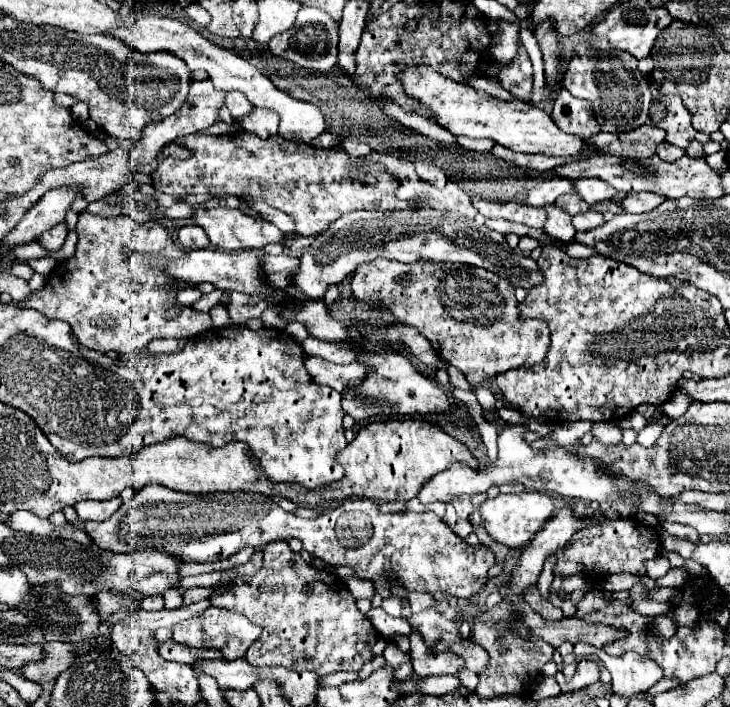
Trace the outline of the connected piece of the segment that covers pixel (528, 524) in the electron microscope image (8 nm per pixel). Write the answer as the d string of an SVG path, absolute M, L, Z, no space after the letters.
M524 491L524 493L510 493L510 495L498 495L494 499L486 499L478 511L480 511L480 515L484 519L484 527L492 539L496 543L516 549L516 547L528 543L534 537L534 533L542 529L542 525L554 511L554 503L552 503L552 497L546 493Z

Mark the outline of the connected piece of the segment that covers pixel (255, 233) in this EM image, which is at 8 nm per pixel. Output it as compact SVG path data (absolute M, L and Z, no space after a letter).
M196 205L192 209L190 217L198 227L202 227L210 243L218 247L220 251L238 251L238 249L264 249L268 243L280 243L282 231L276 229L272 223L260 219L260 217L250 217L242 213L240 209L230 209L230 207L212 207L208 209L206 205Z

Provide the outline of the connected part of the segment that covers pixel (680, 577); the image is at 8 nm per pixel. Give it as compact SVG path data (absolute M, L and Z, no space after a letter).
M670 569L664 577L656 579L656 585L658 587L680 587L686 579L688 579L686 569Z

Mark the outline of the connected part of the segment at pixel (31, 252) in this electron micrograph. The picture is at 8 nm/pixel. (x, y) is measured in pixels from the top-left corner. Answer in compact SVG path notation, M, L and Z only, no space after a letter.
M32 241L32 243L26 243L24 247L16 247L14 249L14 255L24 261L24 259L40 259L40 257L46 257L48 251L38 241Z

